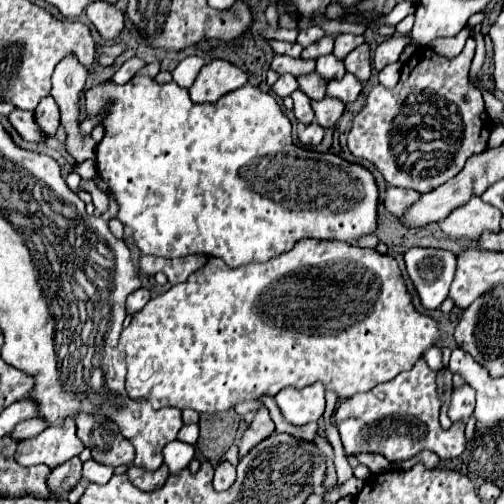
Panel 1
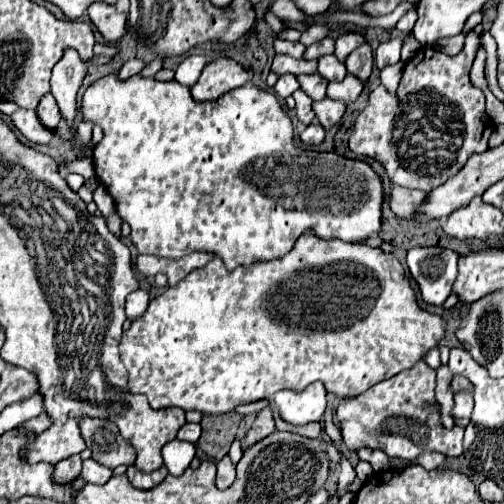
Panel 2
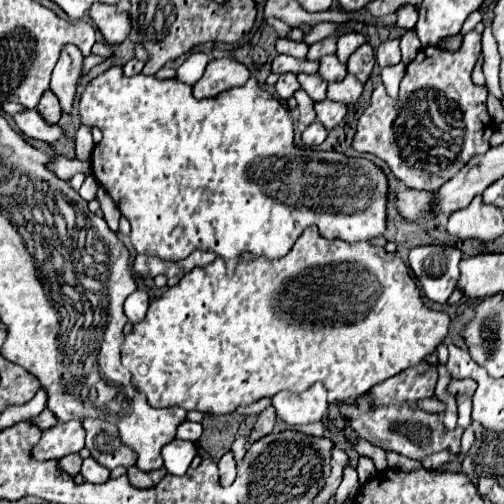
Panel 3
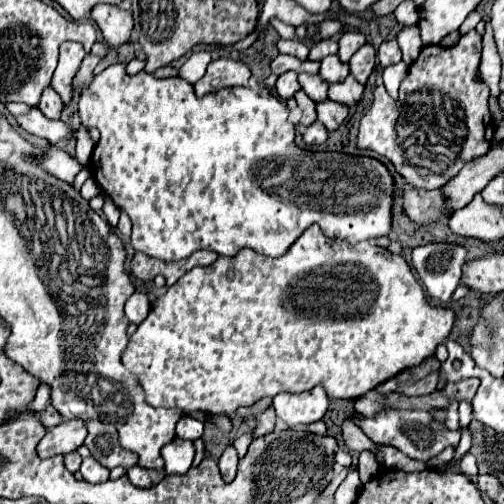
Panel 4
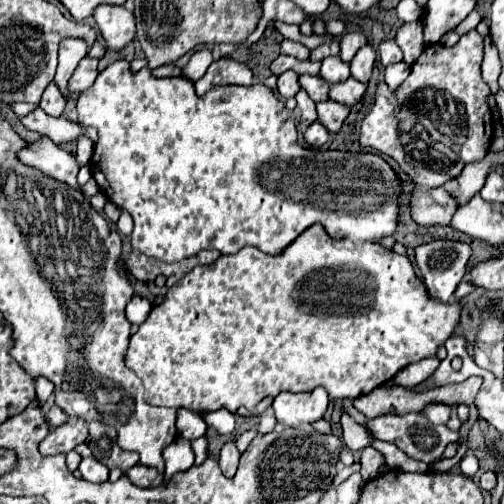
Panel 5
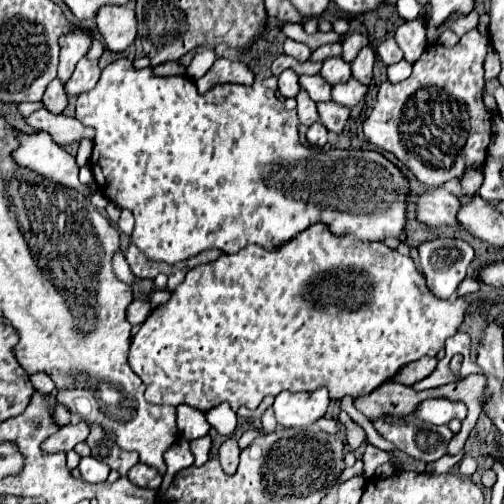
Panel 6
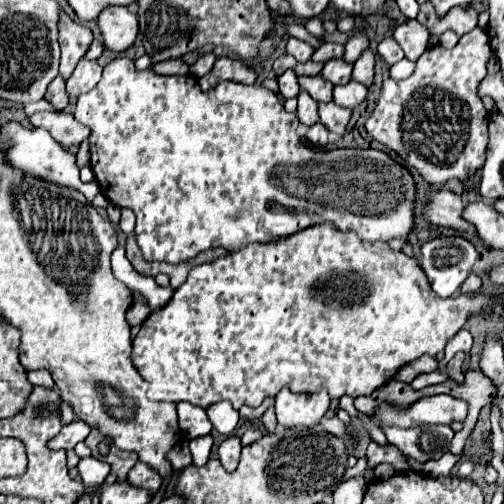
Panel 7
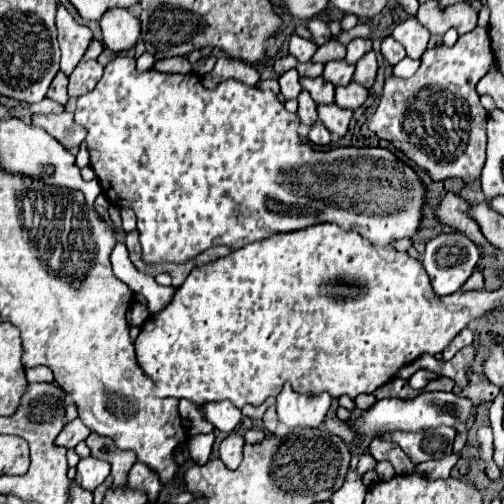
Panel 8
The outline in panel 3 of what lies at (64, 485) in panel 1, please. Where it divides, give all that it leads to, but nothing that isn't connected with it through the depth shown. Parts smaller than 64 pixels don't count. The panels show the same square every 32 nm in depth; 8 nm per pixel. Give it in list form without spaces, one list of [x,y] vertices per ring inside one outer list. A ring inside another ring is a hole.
[[[70,454],[60,460],[60,472],[68,472],[68,476],[76,476],[80,472],[80,464],[82,464],[80,454]]]

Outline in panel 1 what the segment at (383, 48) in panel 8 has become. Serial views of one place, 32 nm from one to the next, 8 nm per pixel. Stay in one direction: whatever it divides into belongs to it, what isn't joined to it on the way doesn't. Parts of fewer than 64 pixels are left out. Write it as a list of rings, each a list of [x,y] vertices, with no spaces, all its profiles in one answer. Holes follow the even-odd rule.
[[[392,36],[392,38],[384,40],[384,42],[378,46],[378,50],[376,50],[376,56],[374,56],[374,60],[372,60],[372,66],[374,66],[376,70],[382,70],[384,66],[398,62],[400,54],[402,54],[404,48],[410,46],[410,44],[414,44],[414,40],[412,40],[410,36]]]

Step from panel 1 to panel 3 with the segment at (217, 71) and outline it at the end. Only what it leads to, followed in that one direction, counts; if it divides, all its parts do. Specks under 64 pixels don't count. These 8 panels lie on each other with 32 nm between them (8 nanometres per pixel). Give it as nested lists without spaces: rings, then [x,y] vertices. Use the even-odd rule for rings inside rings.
[[[218,58],[212,60],[202,78],[192,86],[192,94],[202,100],[202,98],[214,98],[224,90],[244,86],[250,78],[250,72],[244,64],[236,62],[234,58]]]

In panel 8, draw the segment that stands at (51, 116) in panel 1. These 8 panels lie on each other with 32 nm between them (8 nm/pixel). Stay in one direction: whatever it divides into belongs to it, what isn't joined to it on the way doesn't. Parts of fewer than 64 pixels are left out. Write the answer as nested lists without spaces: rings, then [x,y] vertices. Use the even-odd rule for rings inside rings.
[[[58,72],[58,74],[56,74],[56,78],[52,80],[50,88],[48,88],[46,98],[54,100],[54,102],[58,102],[58,104],[62,104],[62,106],[66,106],[66,102],[68,102],[66,86],[68,86],[68,76],[64,76],[62,72]]]

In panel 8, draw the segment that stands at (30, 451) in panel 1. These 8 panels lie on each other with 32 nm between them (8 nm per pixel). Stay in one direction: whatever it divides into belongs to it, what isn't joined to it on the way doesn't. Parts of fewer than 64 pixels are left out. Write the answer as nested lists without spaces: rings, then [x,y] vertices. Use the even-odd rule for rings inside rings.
[[[76,418],[76,420],[68,422],[68,424],[62,428],[62,432],[60,432],[58,438],[54,440],[54,444],[56,444],[56,446],[64,446],[64,448],[74,448],[78,442],[86,440],[88,434],[90,434],[90,428],[84,426],[84,422],[82,422],[80,418]]]

